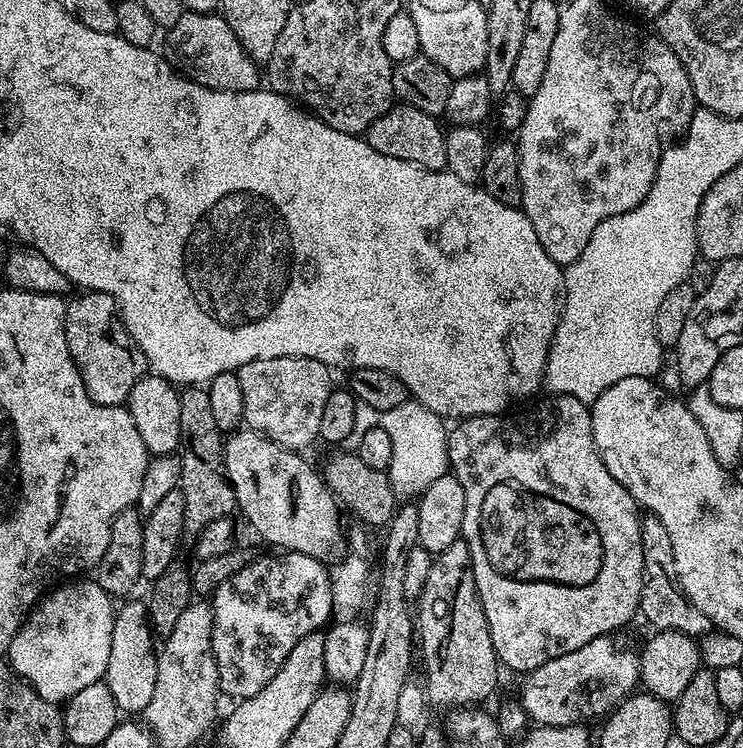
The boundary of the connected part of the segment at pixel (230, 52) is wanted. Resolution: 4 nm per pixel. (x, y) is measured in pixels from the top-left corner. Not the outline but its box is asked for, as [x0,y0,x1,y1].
[166,11,261,92]

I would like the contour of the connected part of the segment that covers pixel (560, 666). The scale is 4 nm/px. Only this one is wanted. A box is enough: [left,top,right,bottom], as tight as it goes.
[520,636,640,727]

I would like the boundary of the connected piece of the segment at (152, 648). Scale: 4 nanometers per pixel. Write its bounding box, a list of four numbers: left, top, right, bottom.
[104,599,158,714]

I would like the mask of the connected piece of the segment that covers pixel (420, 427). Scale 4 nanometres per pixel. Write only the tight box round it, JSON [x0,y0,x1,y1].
[378,402,449,498]

